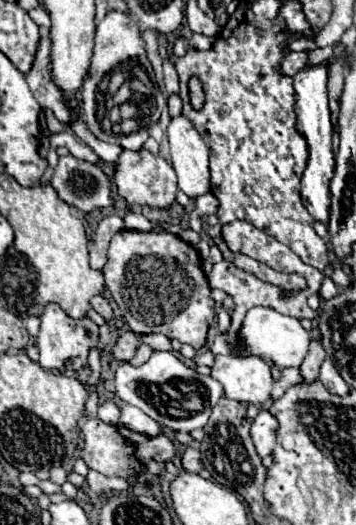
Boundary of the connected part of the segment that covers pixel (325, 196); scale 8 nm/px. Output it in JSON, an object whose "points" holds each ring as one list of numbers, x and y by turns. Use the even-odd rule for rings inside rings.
{"points":[[322,65,306,67,294,77,296,89,296,111,298,111,298,125,296,129,308,141,308,165,302,175,302,201,310,215,326,225,330,219,330,179,334,177,334,153,332,153,332,123,330,123,330,109,328,109,328,93,326,93,328,69]]}

